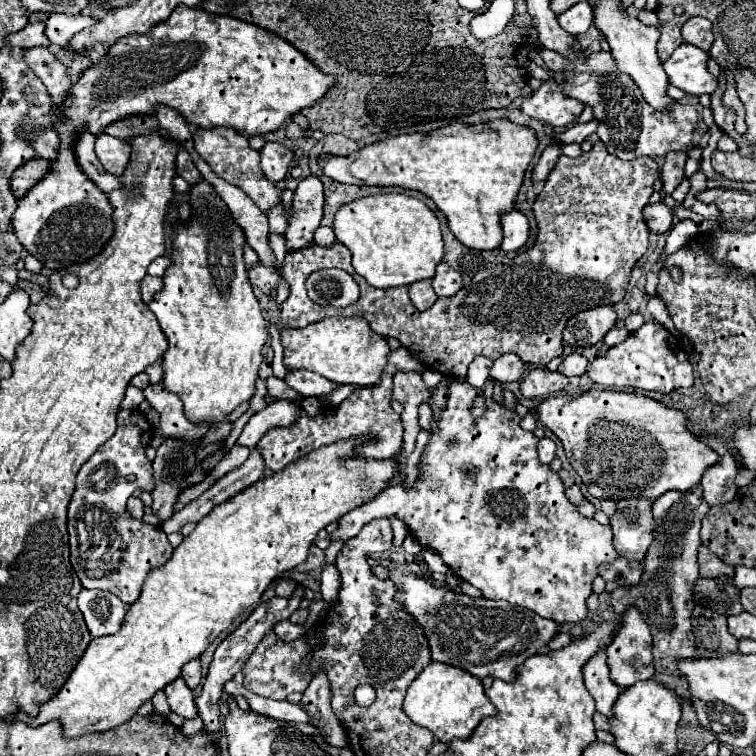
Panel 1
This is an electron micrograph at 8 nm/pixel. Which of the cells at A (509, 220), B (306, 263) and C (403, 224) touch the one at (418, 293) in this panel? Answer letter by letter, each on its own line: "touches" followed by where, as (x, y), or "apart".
A: apart
B: touches (415, 306)
C: touches (419, 280)

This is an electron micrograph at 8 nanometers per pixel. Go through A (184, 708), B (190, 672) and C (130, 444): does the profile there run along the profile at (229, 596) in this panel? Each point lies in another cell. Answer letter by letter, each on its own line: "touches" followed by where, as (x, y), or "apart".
A: touches (170, 681)
B: touches (187, 662)
C: touches (146, 577)

